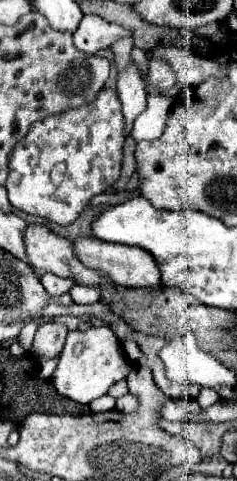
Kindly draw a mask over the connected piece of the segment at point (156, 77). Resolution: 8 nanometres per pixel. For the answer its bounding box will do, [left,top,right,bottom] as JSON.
[148,59,176,91]

